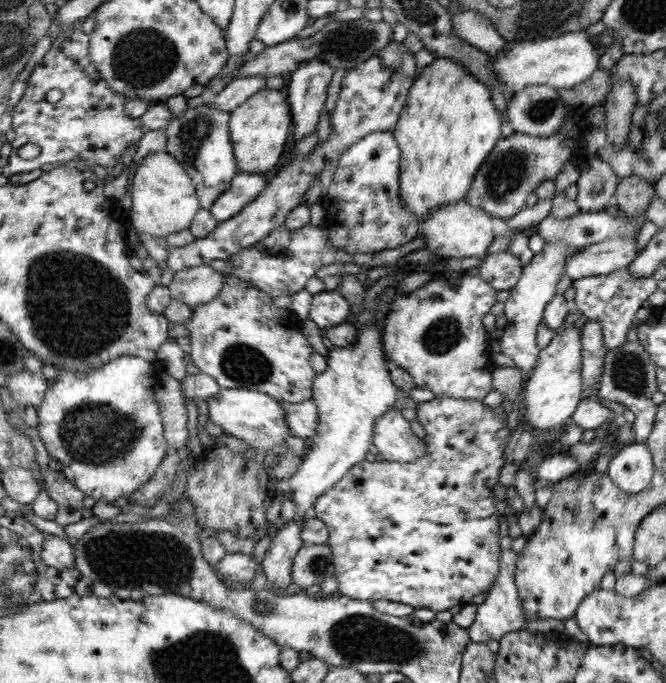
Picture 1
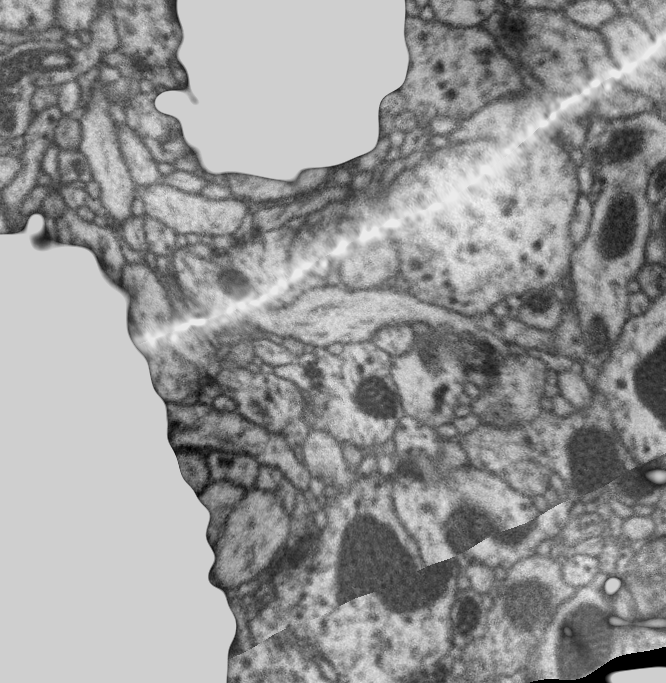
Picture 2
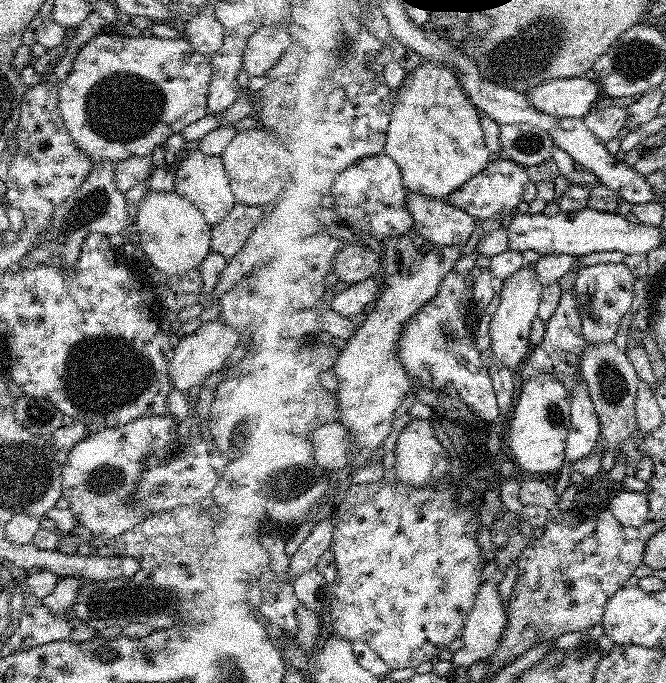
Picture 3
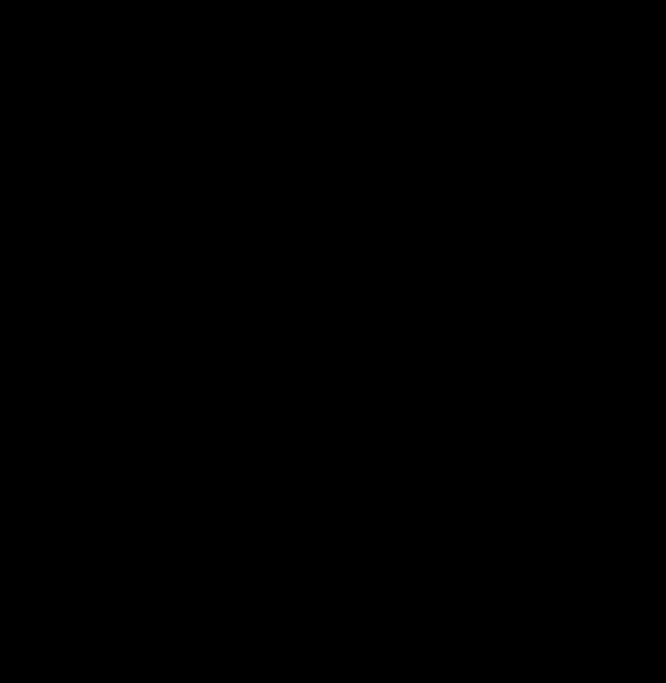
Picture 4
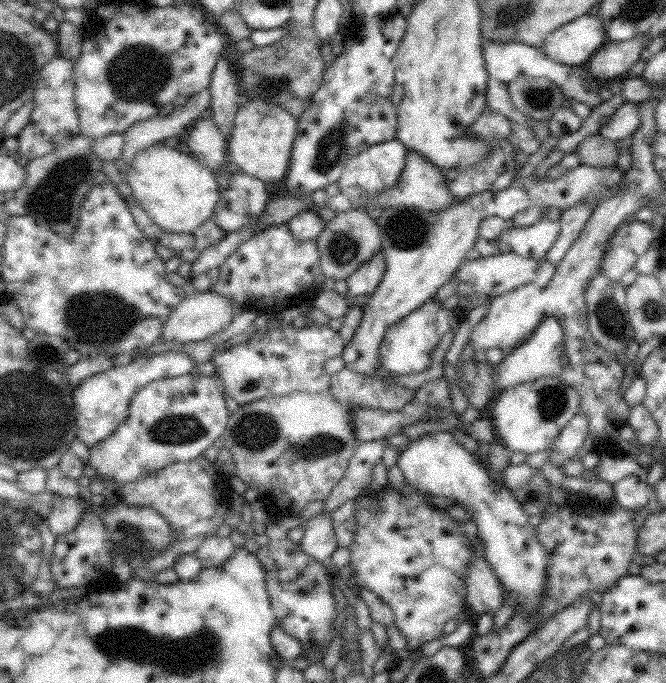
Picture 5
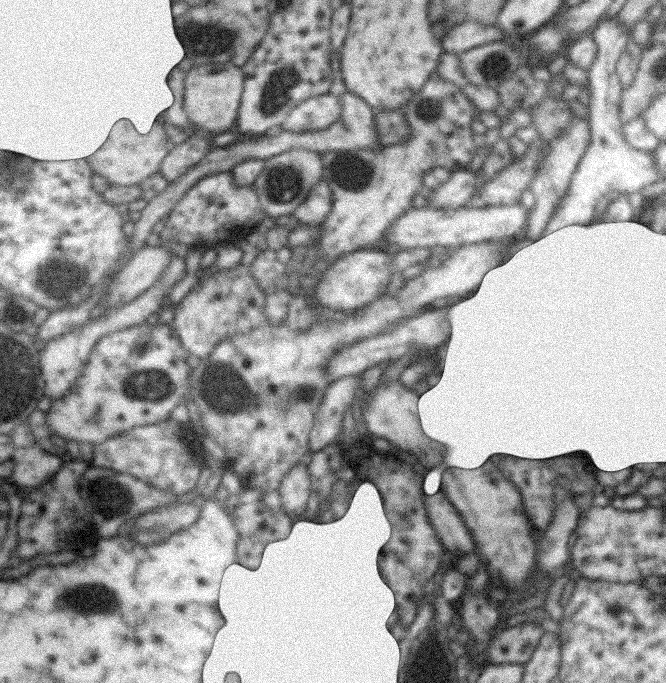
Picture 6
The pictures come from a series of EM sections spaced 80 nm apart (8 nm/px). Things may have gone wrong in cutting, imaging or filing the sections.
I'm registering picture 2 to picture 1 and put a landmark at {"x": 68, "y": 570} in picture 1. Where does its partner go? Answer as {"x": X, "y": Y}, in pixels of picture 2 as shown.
{"x": 662, "y": 514}

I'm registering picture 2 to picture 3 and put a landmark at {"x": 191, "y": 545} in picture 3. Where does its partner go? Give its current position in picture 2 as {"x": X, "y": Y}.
{"x": 513, "y": 438}

